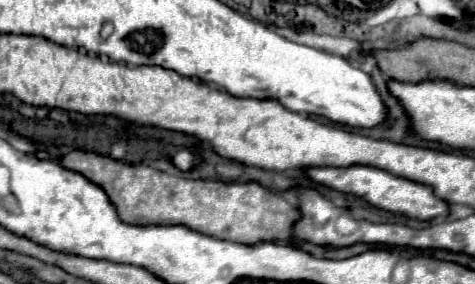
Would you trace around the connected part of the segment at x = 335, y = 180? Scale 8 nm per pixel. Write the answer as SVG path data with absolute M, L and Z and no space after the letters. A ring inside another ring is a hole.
M350 165L350 167L312 167L306 171L306 177L318 185L336 189L340 193L350 193L356 197L362 197L364 201L368 201L370 205L384 209L384 211L392 211L392 213L404 213L408 217L420 219L420 221L428 221L434 219L438 215L446 215L448 213L448 205L446 201L438 199L434 195L434 191L428 185L420 185L414 183L410 179L402 179L396 177L384 169L378 167L368 167L368 165Z

